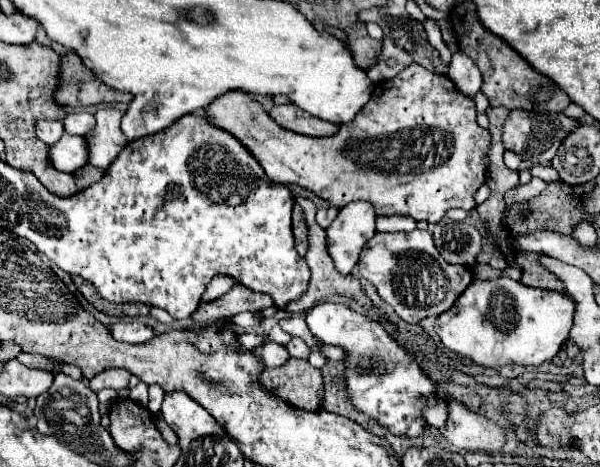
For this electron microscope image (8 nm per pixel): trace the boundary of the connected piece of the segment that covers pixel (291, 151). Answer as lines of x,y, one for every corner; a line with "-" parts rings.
409,64
397,74
397,78
379,82
357,118
341,124
333,136
315,138
285,130
273,122
251,94
241,90
221,94
221,98
215,98
205,106
205,112
209,124
227,130
249,150
271,182
303,186
335,208
343,208
355,200
367,200
373,204
377,216
411,216
417,222
425,220
435,224
451,208
471,210
473,194
487,180
487,150
491,134
475,122
477,112
473,100
457,92
447,76
435,74
419,64

